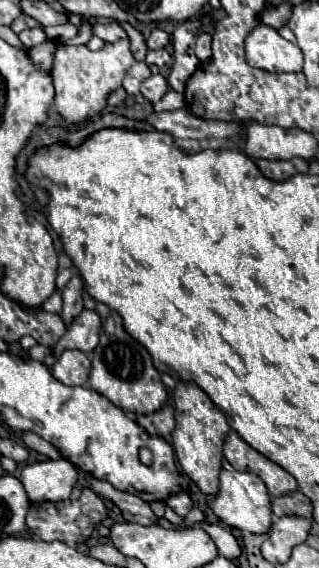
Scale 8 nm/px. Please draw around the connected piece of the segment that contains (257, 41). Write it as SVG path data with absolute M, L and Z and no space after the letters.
M260 23L246 37L246 59L252 67L270 73L302 71L302 51L286 41L276 29Z

